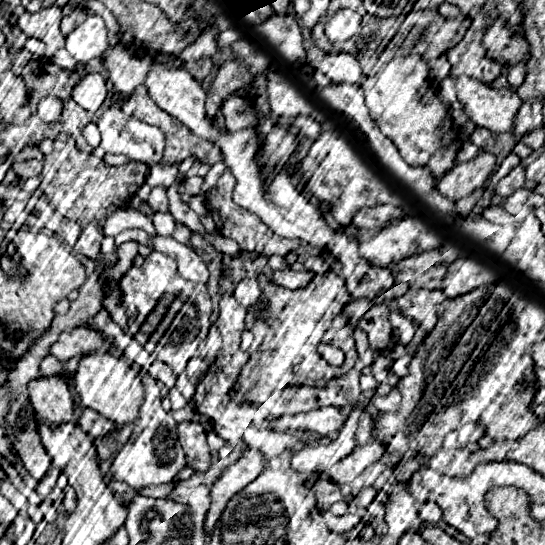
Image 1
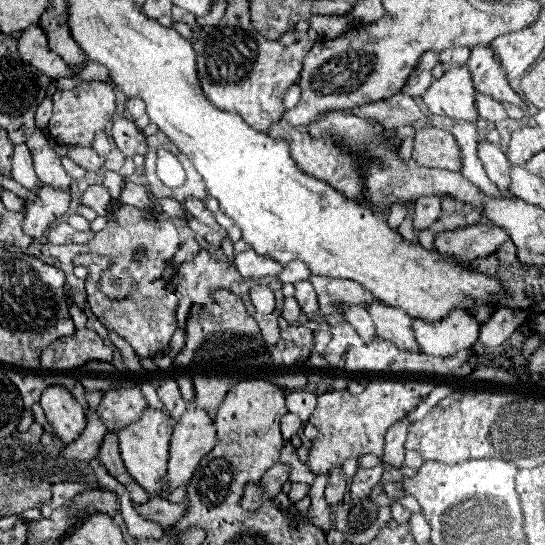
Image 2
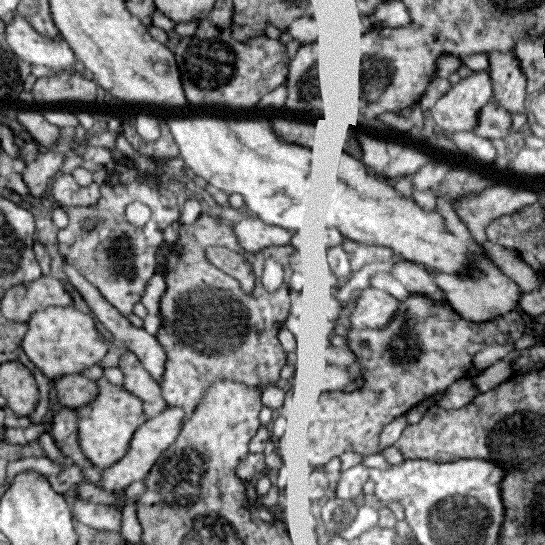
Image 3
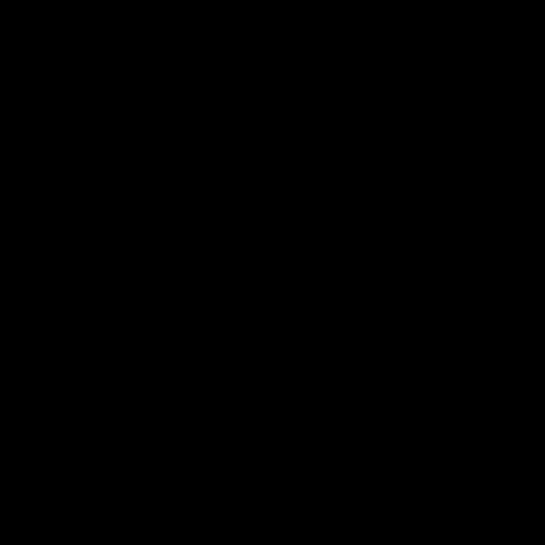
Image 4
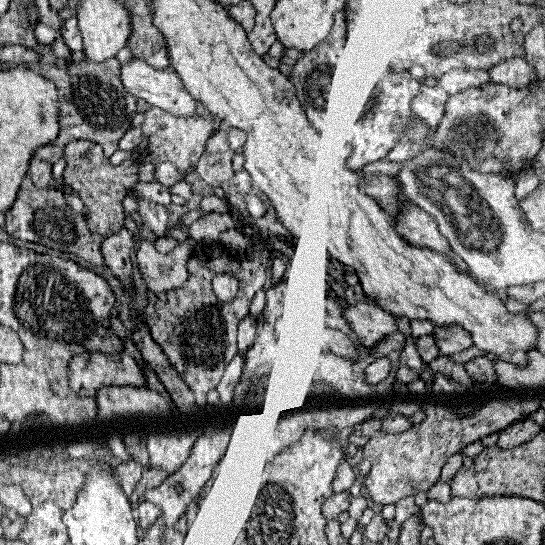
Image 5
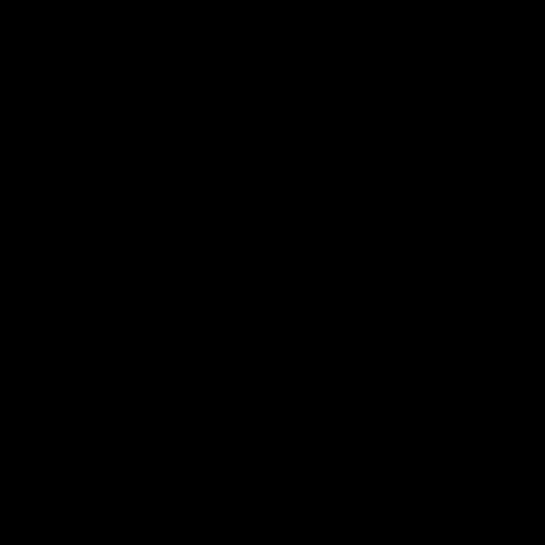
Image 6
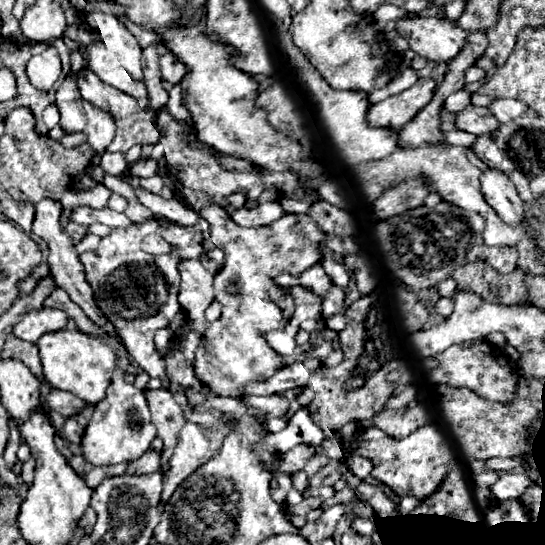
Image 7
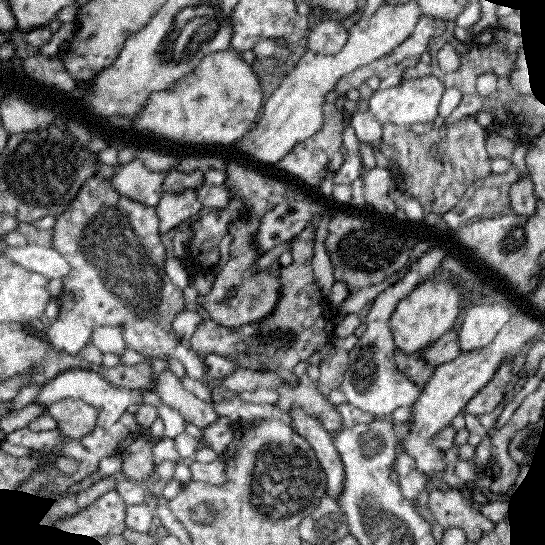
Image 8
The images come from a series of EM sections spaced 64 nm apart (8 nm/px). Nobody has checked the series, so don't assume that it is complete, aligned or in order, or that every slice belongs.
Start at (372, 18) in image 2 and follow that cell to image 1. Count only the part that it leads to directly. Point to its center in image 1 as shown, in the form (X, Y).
(438, 68)

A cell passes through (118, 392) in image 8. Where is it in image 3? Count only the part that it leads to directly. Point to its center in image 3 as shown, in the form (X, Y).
(455, 508)

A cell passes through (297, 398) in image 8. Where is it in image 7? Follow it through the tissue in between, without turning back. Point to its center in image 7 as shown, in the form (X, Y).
(149, 464)

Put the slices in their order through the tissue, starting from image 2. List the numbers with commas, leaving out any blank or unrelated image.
2, 3, 5, 7, 1, 8

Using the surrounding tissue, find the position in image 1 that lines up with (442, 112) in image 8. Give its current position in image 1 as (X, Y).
(91, 142)

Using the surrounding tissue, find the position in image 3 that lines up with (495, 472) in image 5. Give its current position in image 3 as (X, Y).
(443, 430)

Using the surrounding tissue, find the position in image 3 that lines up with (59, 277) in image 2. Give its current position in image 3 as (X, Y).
(29, 222)

